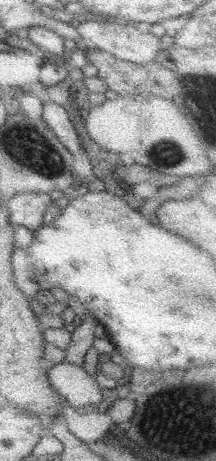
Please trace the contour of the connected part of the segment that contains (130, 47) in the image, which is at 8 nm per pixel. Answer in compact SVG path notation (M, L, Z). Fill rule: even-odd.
M88 20L88 22L82 22L76 26L78 30L78 36L86 40L86 45L93 49L97 49L119 60L128 60L128 62L134 62L134 64L148 64L154 60L156 52L160 50L160 40L152 34L142 34L138 32L134 26L130 24L116 24L116 22L94 22L94 20Z

